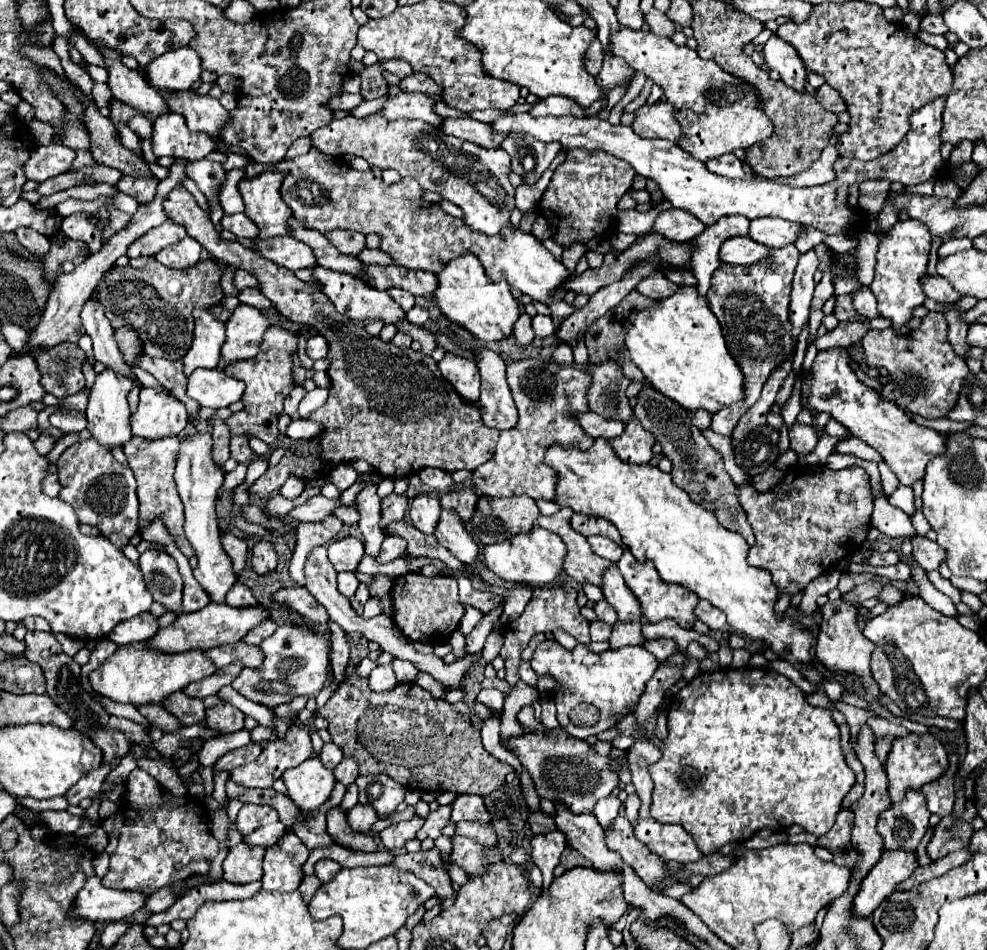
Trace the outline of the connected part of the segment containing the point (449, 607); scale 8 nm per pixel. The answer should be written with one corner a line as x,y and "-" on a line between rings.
411,572
395,578
395,586
391,590
393,600
393,620
405,638
411,642
423,644
441,644
445,642
453,630
457,630
459,620
465,614
465,606
457,596
457,578
453,576
433,576
427,578
419,572

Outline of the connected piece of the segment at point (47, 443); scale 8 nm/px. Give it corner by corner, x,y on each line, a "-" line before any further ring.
41,432
41,436
33,444
35,444
35,448
37,448
39,454
47,454
55,446
55,442
53,442
53,438
51,438
49,432

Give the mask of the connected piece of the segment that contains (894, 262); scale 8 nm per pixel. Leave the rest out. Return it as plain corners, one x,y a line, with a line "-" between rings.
919,220
897,222
889,234
879,236
875,278
869,288
877,298
879,316
891,320
893,324
891,328
907,338
913,332
907,324
909,320
913,320
915,306
921,306
927,300
923,292
923,278
927,276
929,250
931,250
931,232
927,232
927,226
919,224

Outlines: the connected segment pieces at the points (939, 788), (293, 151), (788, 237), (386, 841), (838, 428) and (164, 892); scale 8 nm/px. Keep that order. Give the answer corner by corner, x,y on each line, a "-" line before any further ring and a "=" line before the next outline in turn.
953,752
949,756
949,770
941,776
941,780
935,780
931,784
925,784
921,790
925,794
927,800
927,808
931,814
937,814
939,818
945,818
951,814
953,810
953,802
955,802
955,786
953,786
953,778
959,766
959,756
957,752
=
301,137
297,139
297,142
293,143
293,146
287,150
285,159
293,159
297,156
306,154
312,147
312,142
310,137
=
759,218
759,220
751,220
749,236
755,242
765,244
769,248
783,248
787,244
795,244
801,232
803,232
801,224
779,218
=
413,816
411,820
407,822
397,822
397,824
391,824
387,826
385,830
379,832
379,840
383,844
383,848
387,850
401,850
409,840
415,838
417,830
423,826
423,818
419,816
=
831,418
825,427
825,431
827,435
837,437
837,438
843,438
847,435
850,435
849,431
840,423
838,423
836,420
=
165,886
147,898
145,908
149,912
163,912
163,910
171,908
171,904
175,904
175,900
179,900
179,898
181,896
171,896
171,886

